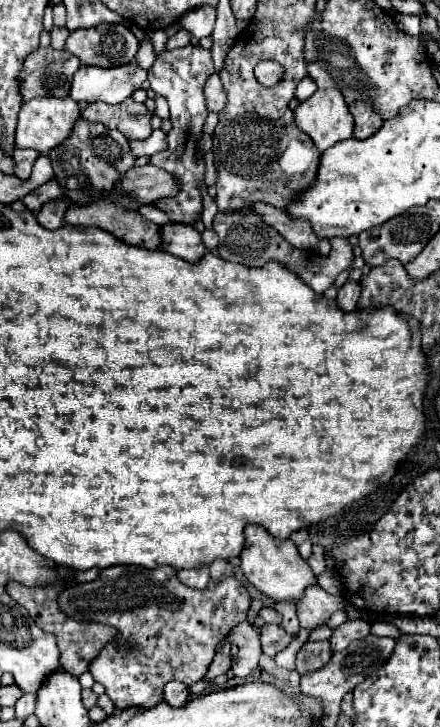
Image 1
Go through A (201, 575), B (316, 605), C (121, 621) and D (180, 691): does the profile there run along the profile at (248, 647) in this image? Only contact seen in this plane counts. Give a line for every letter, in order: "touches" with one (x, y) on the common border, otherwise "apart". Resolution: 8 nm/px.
A: apart
B: apart
C: touches (236, 626)
D: apart

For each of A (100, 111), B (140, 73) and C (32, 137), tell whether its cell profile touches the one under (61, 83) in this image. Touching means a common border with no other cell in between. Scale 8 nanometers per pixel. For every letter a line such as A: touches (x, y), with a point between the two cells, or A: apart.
A: apart
B: touches (72, 80)
C: touches (44, 96)

